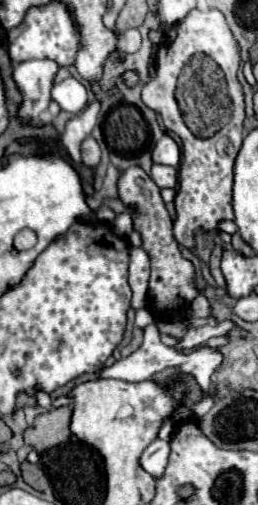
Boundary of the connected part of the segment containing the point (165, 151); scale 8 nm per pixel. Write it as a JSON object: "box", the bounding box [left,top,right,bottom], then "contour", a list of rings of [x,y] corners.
{"box":[151,134,181,168],"contour":[[[165,134],[165,136],[155,144],[155,148],[153,148],[153,152],[151,152],[151,158],[153,158],[155,164],[167,164],[167,166],[177,168],[177,166],[179,166],[179,160],[181,160],[181,150],[179,150],[179,146],[175,144],[175,140]]]}

